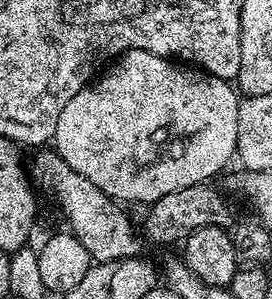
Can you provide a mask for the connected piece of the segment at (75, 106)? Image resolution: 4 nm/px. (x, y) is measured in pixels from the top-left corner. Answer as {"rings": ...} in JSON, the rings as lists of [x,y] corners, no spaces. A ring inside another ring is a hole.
{"rings":[[[127,49],[97,80],[85,85],[79,93],[72,95],[72,99],[68,99],[64,111],[60,111],[60,119],[56,123],[52,145],[56,152],[62,156],[64,163],[68,163],[68,167],[72,167],[72,171],[84,175],[84,179],[88,179],[88,183],[96,183],[96,187],[100,187],[100,191],[104,191],[104,195],[113,197],[119,203],[127,203],[126,201],[153,203],[156,199],[164,199],[164,195],[172,195],[172,191],[184,191],[184,187],[207,184],[211,179],[214,179],[210,177],[216,176],[230,160],[232,162],[235,160],[238,148],[239,104],[239,94],[236,92],[235,86],[229,81],[214,77],[212,74],[197,67],[191,67],[189,64],[179,63],[160,55],[152,55],[152,51]]]}

